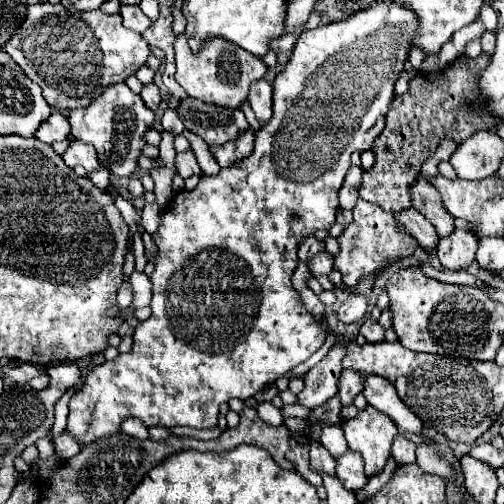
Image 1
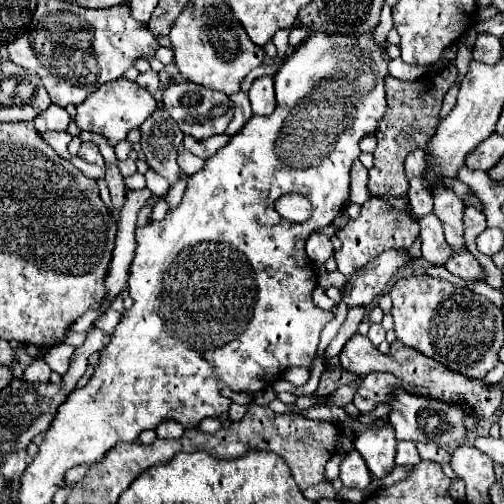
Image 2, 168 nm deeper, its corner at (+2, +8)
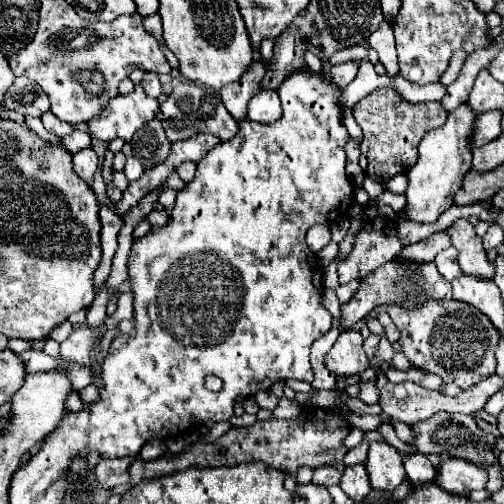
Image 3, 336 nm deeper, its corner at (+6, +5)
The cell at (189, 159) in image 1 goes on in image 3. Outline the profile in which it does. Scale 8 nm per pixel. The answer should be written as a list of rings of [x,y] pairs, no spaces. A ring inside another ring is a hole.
[[[188,161],[188,163],[182,163],[182,165],[178,167],[178,171],[176,171],[176,173],[180,175],[180,179],[182,179],[182,181],[190,183],[190,181],[194,179],[194,173],[196,173],[196,163],[194,163],[194,161]]]

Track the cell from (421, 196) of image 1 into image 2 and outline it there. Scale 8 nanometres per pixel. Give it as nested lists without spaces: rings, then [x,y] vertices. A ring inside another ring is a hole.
[[[434,188],[434,214],[440,218],[446,234],[446,242],[452,250],[464,246],[464,228],[462,228],[462,214],[464,204],[456,198],[450,188]]]

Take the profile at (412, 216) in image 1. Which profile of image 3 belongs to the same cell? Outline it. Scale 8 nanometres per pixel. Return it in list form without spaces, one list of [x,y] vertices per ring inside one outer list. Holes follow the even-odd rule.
[[[448,247],[440,255],[436,255],[434,261],[438,265],[438,271],[444,275],[444,279],[454,281],[454,279],[458,279],[462,275],[462,269],[458,265],[458,251],[454,247]]]

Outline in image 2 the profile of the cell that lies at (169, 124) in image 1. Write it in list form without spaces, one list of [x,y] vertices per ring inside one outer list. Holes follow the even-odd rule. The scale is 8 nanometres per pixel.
[[[156,110],[152,116],[140,126],[142,136],[146,142],[142,142],[142,152],[146,154],[146,162],[152,170],[156,170],[170,186],[174,186],[180,178],[180,168],[176,164],[178,146],[184,138],[180,132],[180,126],[168,112]]]

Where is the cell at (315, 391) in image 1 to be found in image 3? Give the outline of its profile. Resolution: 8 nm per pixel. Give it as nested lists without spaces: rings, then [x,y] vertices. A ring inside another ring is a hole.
[[[392,259],[380,269],[372,271],[368,277],[360,279],[360,291],[342,305],[342,329],[350,329],[360,319],[364,319],[370,311],[380,305],[398,305],[398,307],[422,307],[430,299],[452,299],[452,285],[438,273],[436,263],[420,263],[420,261],[402,261]]]

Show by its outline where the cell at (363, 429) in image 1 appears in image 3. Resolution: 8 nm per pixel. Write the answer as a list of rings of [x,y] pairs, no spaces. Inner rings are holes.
[[[370,443],[366,469],[374,491],[394,491],[406,479],[402,457],[388,443]]]

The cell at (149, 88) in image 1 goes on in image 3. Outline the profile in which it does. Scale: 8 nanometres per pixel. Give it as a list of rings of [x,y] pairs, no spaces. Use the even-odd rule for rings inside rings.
[[[144,73],[142,87],[144,87],[144,91],[146,91],[150,97],[158,97],[160,91],[162,91],[162,89],[160,89],[162,83],[160,83],[160,79],[158,79],[156,73]]]

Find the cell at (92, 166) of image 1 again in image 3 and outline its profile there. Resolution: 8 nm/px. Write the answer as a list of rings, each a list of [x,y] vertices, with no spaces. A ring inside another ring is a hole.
[[[82,149],[82,151],[74,153],[74,171],[86,183],[92,181],[96,167],[98,167],[98,159],[96,159],[96,153],[92,149]]]

